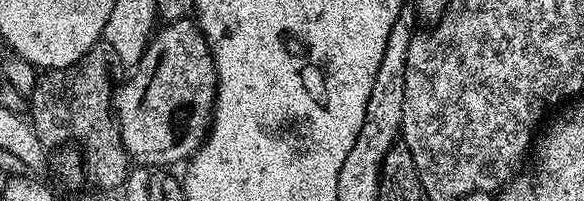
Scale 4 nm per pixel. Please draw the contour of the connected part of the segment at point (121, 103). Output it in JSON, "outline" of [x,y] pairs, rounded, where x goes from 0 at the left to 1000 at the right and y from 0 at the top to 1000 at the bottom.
{"outline":[[[317,85],[307,104],[283,109],[259,179],[247,274],[224,363],[229,368],[204,443],[200,428],[192,483],[219,771],[238,826],[248,831],[298,831],[303,801],[324,806],[360,657],[366,478],[373,463],[373,358],[366,328],[366,279],[337,100]]]}

